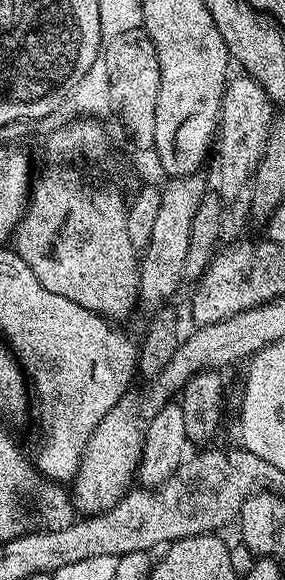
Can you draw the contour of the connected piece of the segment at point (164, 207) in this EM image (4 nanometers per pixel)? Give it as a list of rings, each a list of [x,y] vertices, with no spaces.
[[[198,172],[191,173],[187,177],[172,177],[167,181],[168,185],[162,186],[161,207],[158,208],[157,220],[154,222],[153,235],[149,239],[146,249],[142,250],[139,262],[139,301],[150,307],[163,307],[167,301],[179,289],[179,284],[185,281],[185,254],[189,252],[189,231],[193,227],[193,215],[204,208],[203,196],[209,192],[209,181],[201,177]]]

